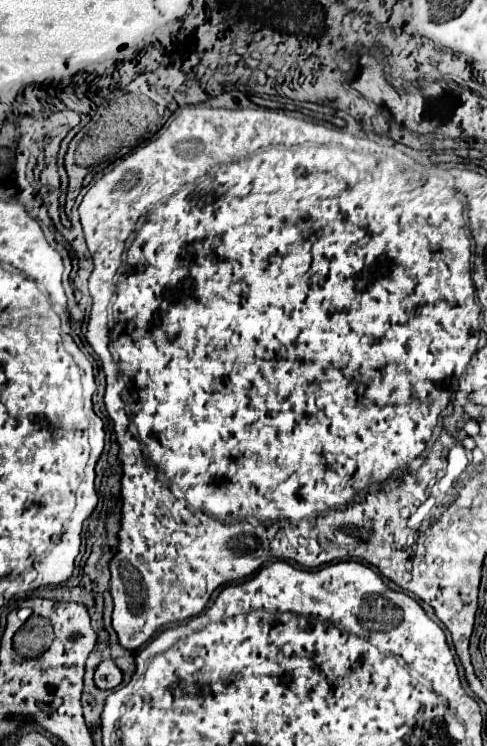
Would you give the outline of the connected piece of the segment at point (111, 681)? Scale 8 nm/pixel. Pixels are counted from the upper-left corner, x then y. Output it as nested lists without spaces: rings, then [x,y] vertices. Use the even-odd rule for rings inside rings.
[[[102,661],[94,671],[94,683],[98,689],[114,689],[122,681],[122,671],[114,661]]]

